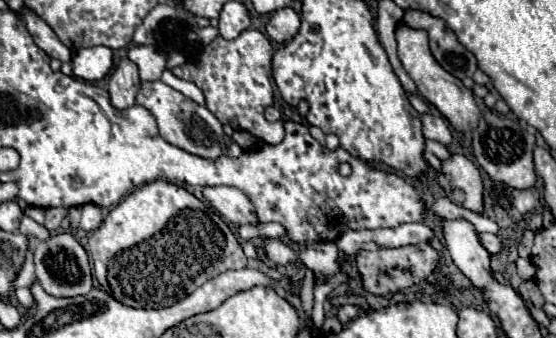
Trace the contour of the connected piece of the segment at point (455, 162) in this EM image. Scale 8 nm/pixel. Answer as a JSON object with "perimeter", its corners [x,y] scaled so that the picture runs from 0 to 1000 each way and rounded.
{"perimeter":[[[811,459],[797,476],[790,547],[800,559],[804,589],[826,612],[869,630],[869,541],[862,500],[833,459]]]}

